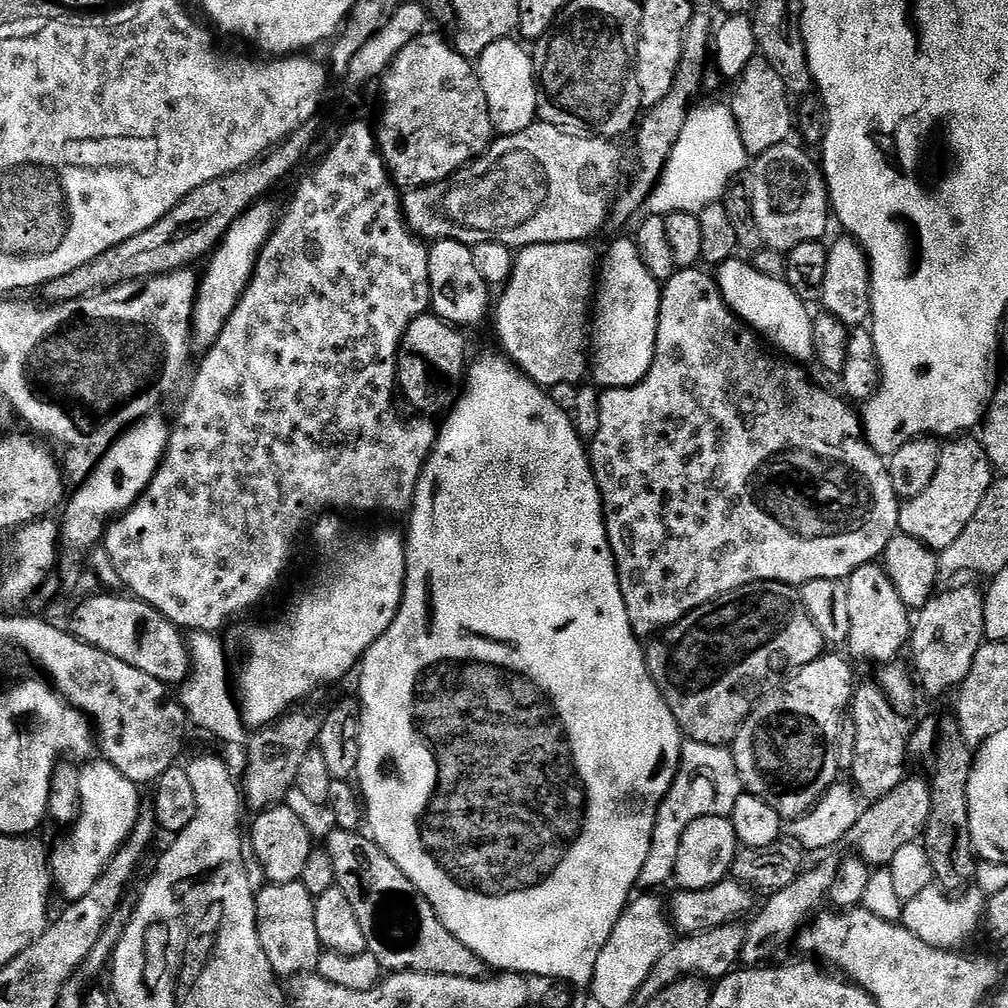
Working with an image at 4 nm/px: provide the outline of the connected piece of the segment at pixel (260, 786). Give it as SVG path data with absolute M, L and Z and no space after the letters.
M293 710L287 716L280 717L275 723L268 724L265 728L259 729L247 741L248 765L244 768L244 780L242 776L242 799L249 809L253 808L253 813L259 814L265 808L275 808L283 805L287 801L284 799L290 794L293 795L296 779L298 778L298 770L302 767L306 754L310 754L310 750L317 747L320 739L321 713L300 711L304 710Z

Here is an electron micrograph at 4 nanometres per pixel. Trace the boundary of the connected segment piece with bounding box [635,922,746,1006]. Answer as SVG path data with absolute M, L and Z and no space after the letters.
M733 922L723 924L709 932L699 932L696 936L681 935L654 963L654 970L650 970L646 982L640 984L640 989L636 992L635 1003L643 1006L650 1002L650 998L658 998L662 990L674 986L674 982L687 980L689 978L699 978L709 982L718 982L724 976L729 976L731 972L741 963L740 955L746 942L746 928L743 923Z

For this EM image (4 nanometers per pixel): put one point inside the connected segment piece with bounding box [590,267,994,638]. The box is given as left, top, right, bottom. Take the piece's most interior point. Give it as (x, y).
(725, 467)

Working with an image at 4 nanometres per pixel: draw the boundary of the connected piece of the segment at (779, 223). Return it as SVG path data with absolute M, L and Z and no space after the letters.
M785 142L783 144L779 144L778 146L774 146L770 150L766 150L761 156L755 157L754 160L754 168L756 164L757 172L757 180L752 184L752 192L750 191L750 203L752 205L752 217L754 218L754 222L758 226L758 230L760 231L760 239L762 241L763 247L765 249L772 249L776 252L780 252L783 254L787 254L790 250L794 250L794 246L802 246L802 242L810 242L811 240L819 240L823 241L825 239L824 235L828 232L828 220L830 224L830 201L828 198L828 193L826 191L826 185L824 183L824 173L822 171L821 165L819 163L816 164L811 160L810 157L807 156L806 153L803 152L805 149L801 147L799 143L792 144L793 142Z

